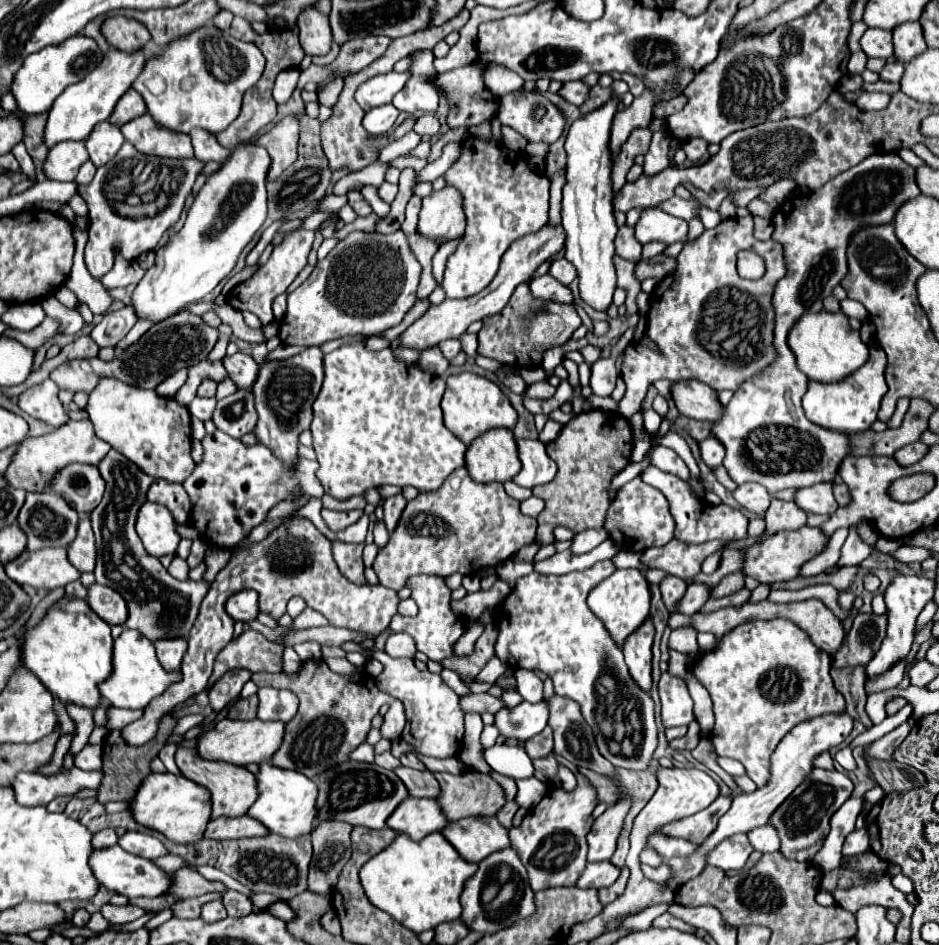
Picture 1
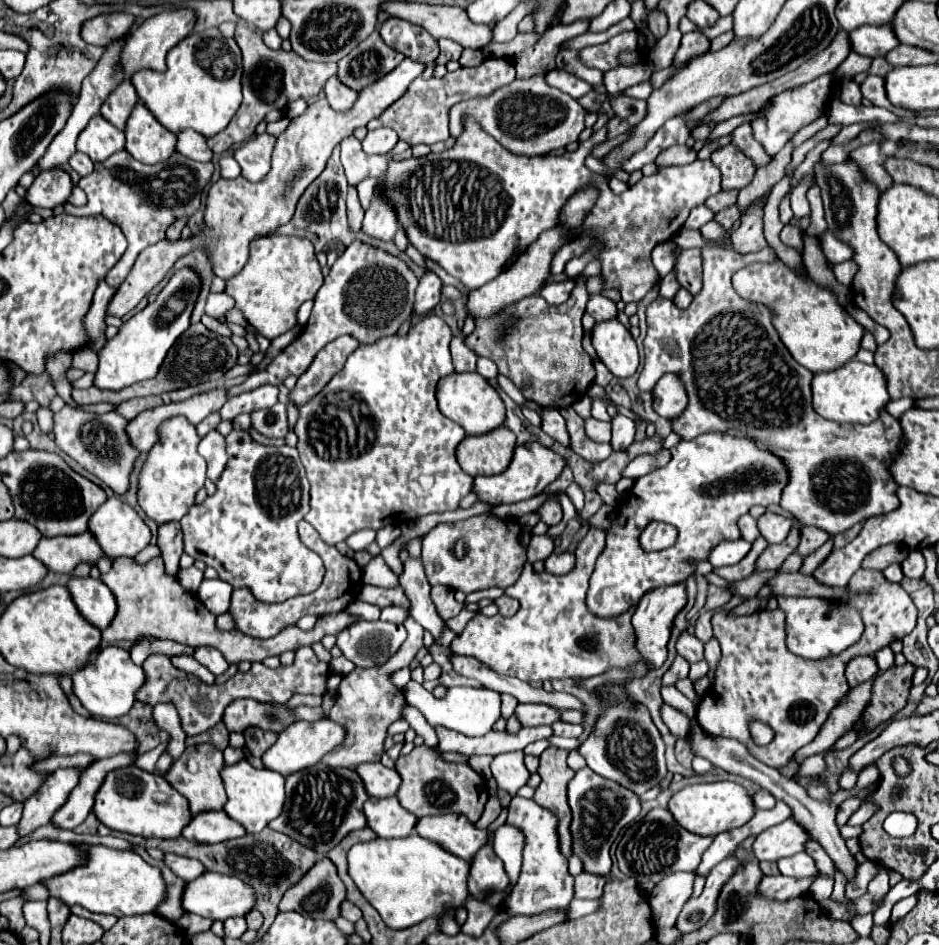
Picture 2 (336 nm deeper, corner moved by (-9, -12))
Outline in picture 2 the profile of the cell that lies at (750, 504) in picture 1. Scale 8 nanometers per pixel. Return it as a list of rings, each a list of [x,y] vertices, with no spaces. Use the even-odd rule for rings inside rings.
[[[767,511],[763,517],[759,517],[759,531],[761,535],[767,539],[769,545],[775,545],[775,543],[783,543],[783,539],[787,539],[789,535],[789,529],[793,525],[791,519],[785,519],[777,513],[771,513]]]

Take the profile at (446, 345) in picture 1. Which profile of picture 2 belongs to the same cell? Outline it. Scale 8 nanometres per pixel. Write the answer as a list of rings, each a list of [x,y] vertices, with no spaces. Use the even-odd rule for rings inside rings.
[[[479,357],[479,361],[477,361],[477,373],[481,373],[485,379],[495,379],[497,377],[497,365],[491,359]]]

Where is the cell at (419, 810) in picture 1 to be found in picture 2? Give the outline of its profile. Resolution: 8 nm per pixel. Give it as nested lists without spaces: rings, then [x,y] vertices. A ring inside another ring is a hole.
[[[369,797],[363,805],[363,813],[367,817],[367,825],[385,839],[391,837],[407,837],[417,823],[415,815],[409,815],[395,797],[375,799]]]

